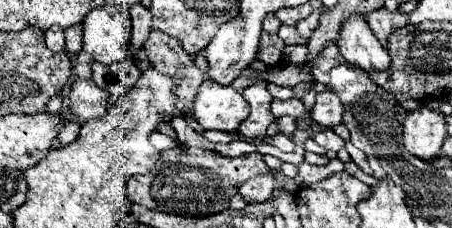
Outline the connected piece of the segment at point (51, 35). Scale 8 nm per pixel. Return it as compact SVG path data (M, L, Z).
M52 26L46 32L46 46L50 50L54 50L54 52L62 52L62 48L64 48L64 32L62 32L62 28Z

